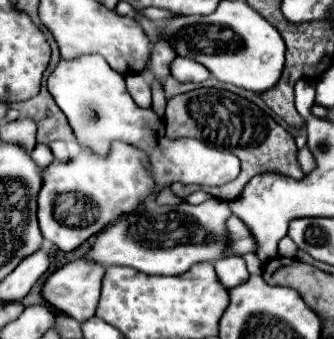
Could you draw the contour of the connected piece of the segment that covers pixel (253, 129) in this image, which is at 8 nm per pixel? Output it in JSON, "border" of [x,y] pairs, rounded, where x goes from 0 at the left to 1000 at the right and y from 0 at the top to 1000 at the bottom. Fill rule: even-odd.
{"border":[[[593,260],[509,289],[497,307],[497,401],[635,413],[647,431],[701,448],[725,472],[725,507],[701,537],[683,537],[659,555],[629,555],[629,560],[611,555],[617,566],[629,566],[629,578],[659,590],[701,590],[743,543],[743,531],[784,507],[838,507],[868,525],[910,519],[898,478],[886,466],[892,437],[880,407],[838,366],[826,366],[814,342],[784,330],[766,307],[683,265]]]}

